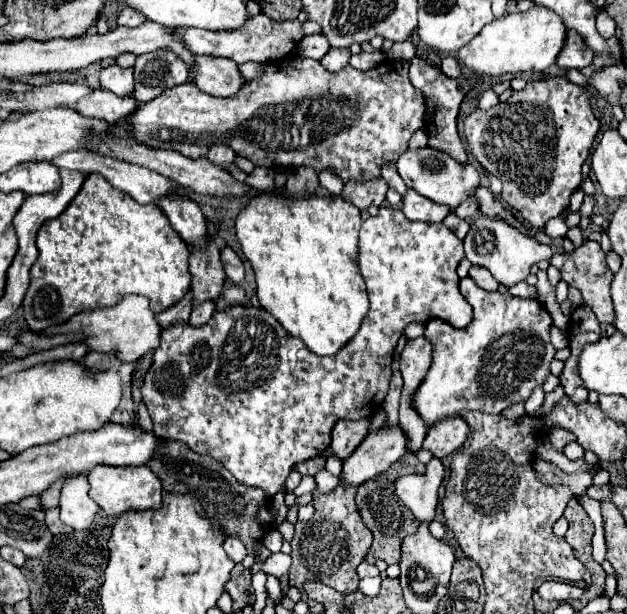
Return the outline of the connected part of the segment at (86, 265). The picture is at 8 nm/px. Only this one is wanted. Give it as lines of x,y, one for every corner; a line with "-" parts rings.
89,174
79,194
61,212
61,216
41,226
37,232
37,248
39,260
31,268
31,284
23,298
23,318
33,332
65,324
77,312
109,308
125,294
147,296
151,300
151,310
157,314
181,300
191,284
189,248
171,228
167,216
161,214
155,204
137,204
125,192
113,188
103,176

